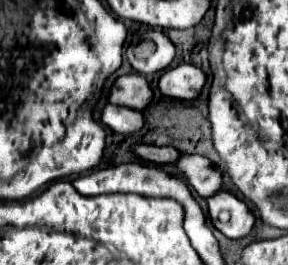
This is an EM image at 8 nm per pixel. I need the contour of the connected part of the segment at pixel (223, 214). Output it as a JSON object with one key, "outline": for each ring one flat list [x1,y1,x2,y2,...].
{"outline":[[218,192,216,196,208,198,208,210,212,224,228,238,244,238,250,234,256,216,248,210,244,202,228,192]]}

